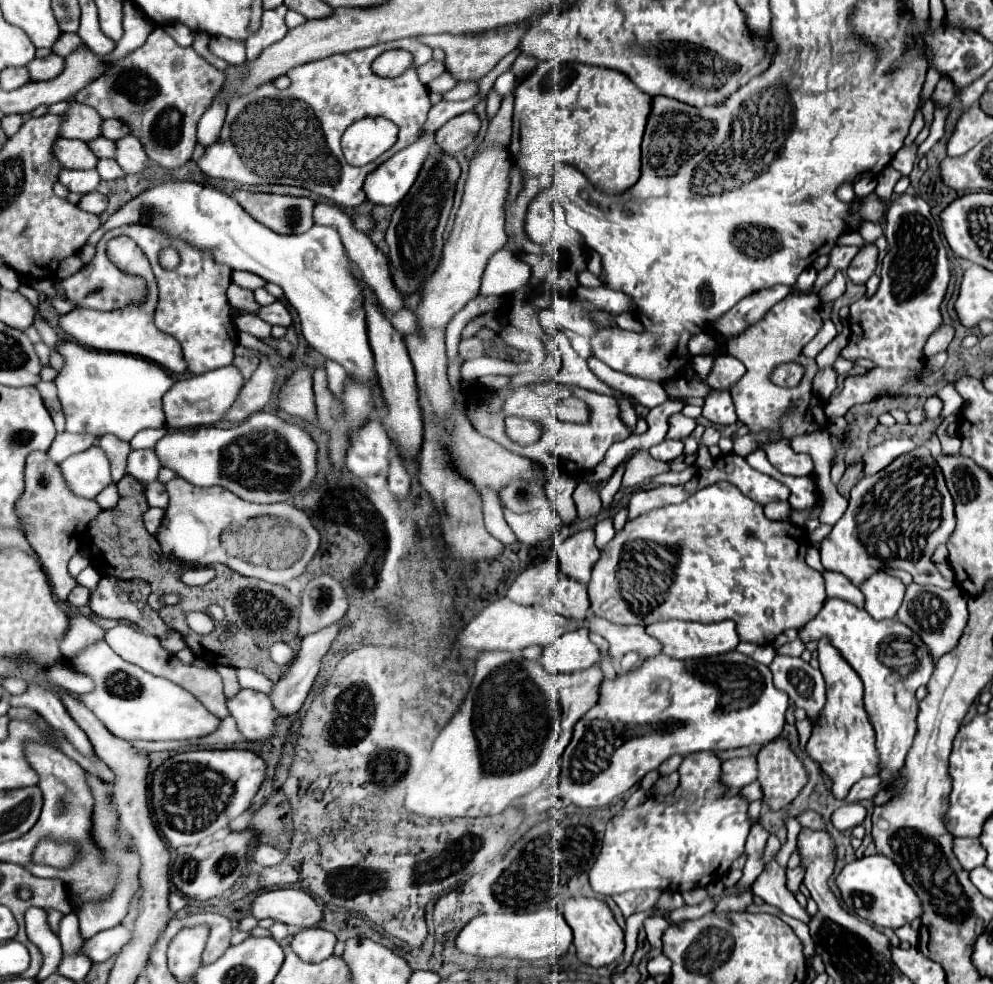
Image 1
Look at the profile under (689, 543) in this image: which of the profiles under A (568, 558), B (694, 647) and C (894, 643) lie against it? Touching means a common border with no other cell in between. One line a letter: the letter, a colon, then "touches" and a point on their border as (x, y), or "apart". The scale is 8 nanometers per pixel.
A: touches (592, 567)
B: touches (700, 621)
C: touches (814, 616)

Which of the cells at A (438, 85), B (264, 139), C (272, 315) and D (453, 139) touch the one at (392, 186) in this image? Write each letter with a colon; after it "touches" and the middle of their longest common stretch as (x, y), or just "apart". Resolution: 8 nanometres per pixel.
A: apart
B: touches (380, 164)
C: apart
D: touches (434, 141)

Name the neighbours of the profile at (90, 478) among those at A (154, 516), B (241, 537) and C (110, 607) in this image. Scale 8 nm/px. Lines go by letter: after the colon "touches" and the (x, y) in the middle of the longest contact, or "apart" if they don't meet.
A: apart
B: apart
C: apart

